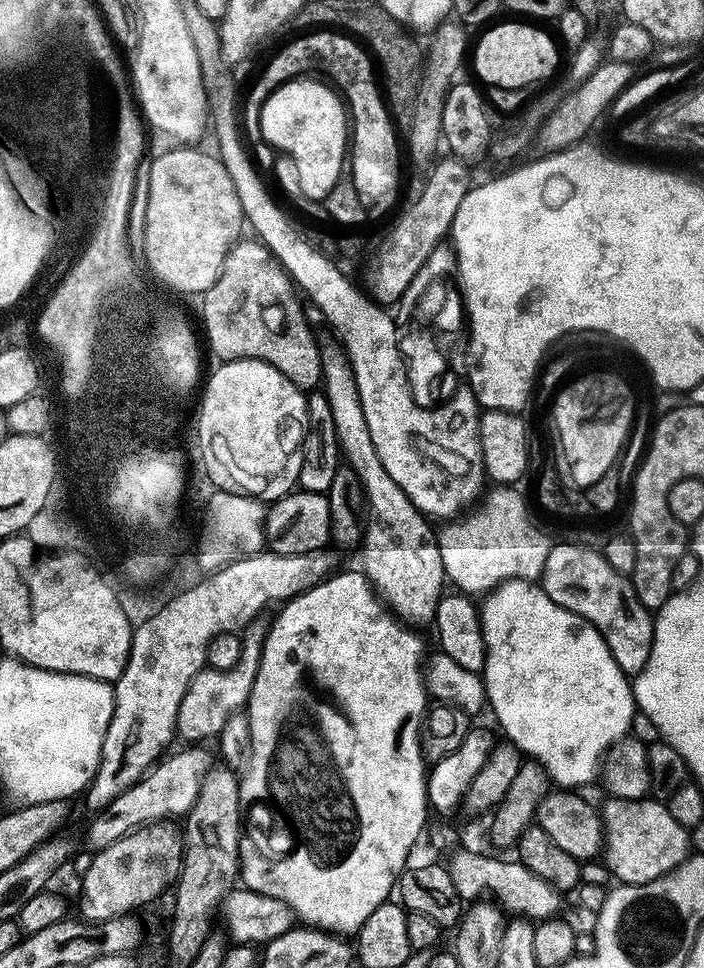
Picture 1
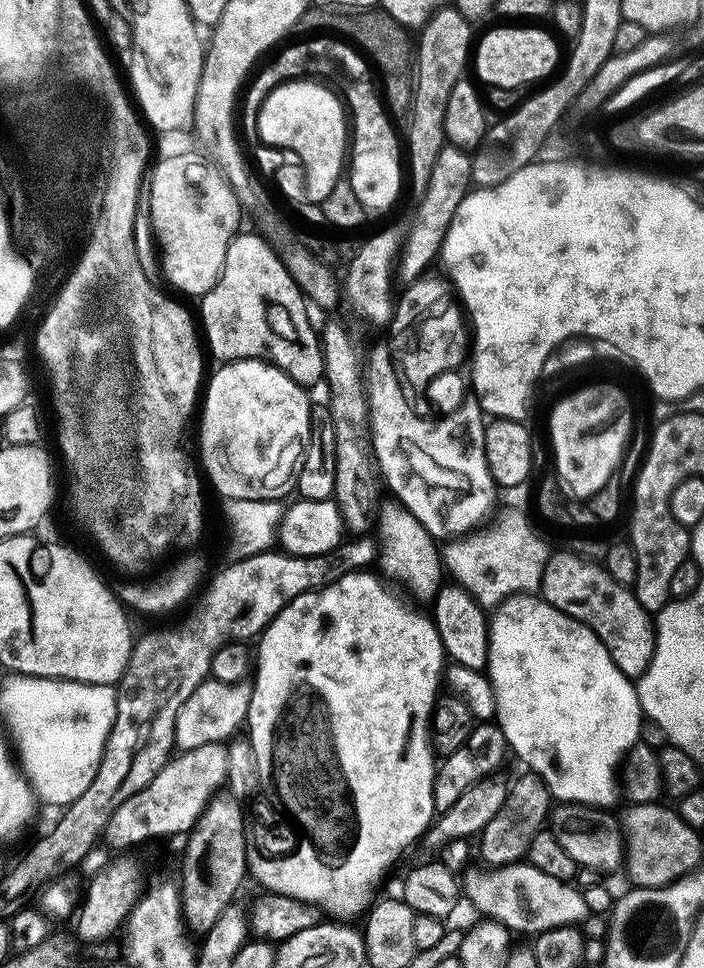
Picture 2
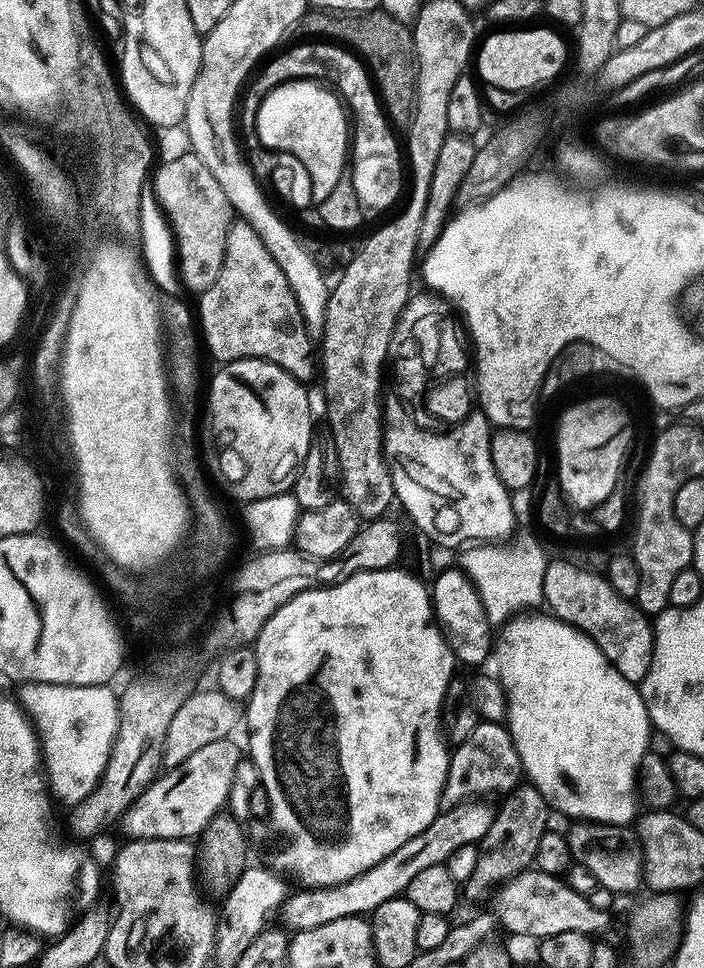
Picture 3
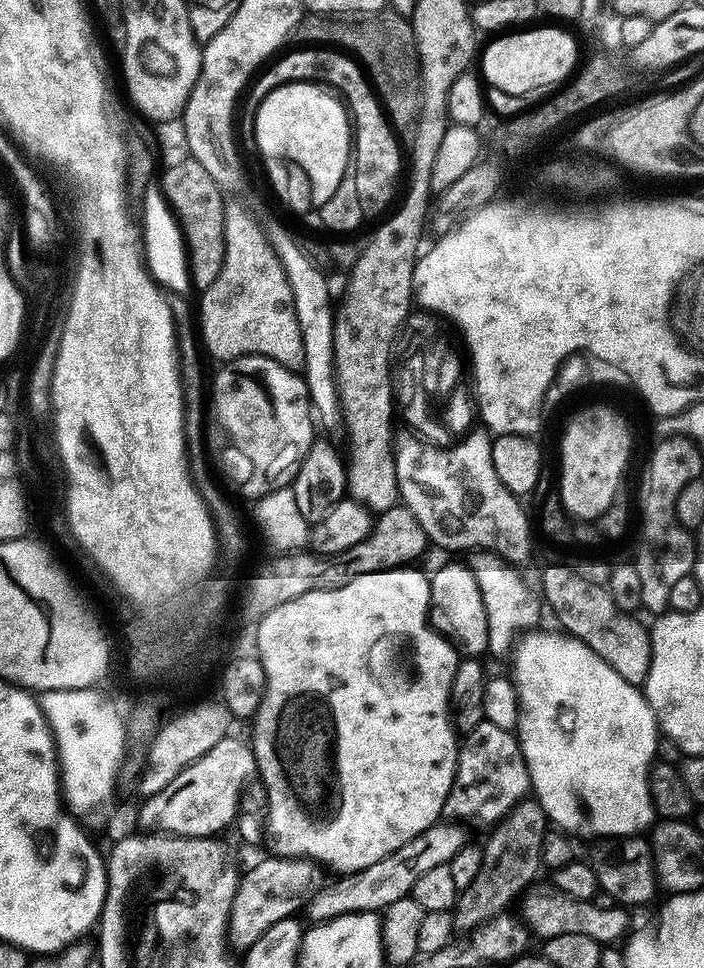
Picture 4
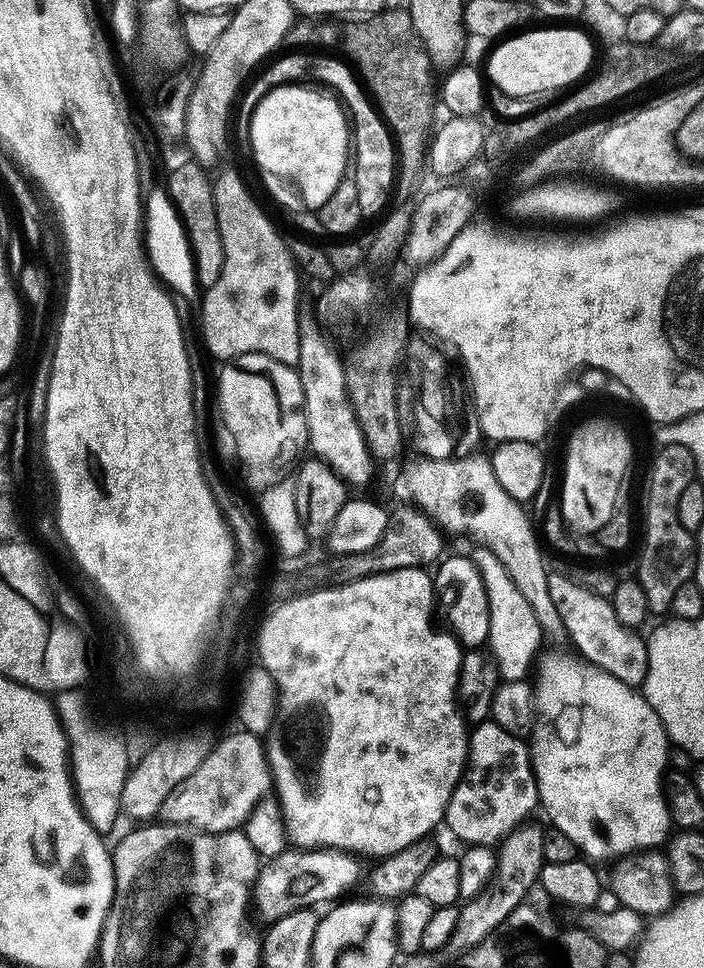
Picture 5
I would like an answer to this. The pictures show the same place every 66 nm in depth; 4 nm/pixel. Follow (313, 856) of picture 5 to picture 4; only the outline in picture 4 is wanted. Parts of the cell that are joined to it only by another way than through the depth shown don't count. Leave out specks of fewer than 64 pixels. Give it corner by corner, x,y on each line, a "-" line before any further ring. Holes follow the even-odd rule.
269,855
269,860
260,860
249,872
245,871
240,878
240,886
236,891
234,902
232,903
232,914
228,920
230,936
233,941
241,944
241,949
247,950
263,932
270,930
274,922
282,922
297,915
296,911
303,909
311,901
313,896
320,893
320,889
325,887
326,880
320,873
321,866
308,858
293,858
291,856

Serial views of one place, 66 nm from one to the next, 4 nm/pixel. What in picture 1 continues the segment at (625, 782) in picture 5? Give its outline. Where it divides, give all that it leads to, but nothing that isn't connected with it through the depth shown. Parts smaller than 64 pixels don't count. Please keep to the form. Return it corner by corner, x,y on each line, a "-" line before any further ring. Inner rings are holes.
530,580
508,581
493,589
485,600
488,601
485,602
484,608
482,604
480,622
484,626
484,645
488,653
484,659
482,679
484,681
484,689
488,692
490,712
492,708
497,722
500,723
501,730
508,735
505,737
515,744
525,757
531,758
535,763
539,764
553,785
559,786
564,790
580,790
583,784
590,783
595,776
597,779
608,749
629,735
634,715
634,692
630,687
629,677
618,666
618,662
614,662
614,658
610,654
610,650
606,646
600,631
578,614
558,606
558,602
554,602
545,594
543,587
539,583

